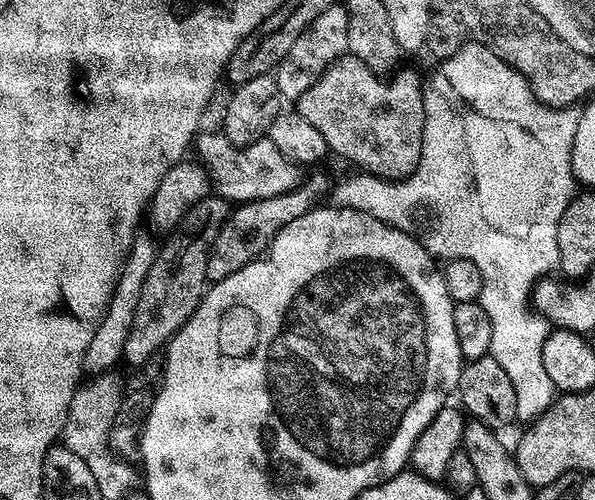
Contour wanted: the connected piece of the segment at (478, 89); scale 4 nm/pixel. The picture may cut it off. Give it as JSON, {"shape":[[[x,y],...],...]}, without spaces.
{"shape":[[[463,45],[453,57],[445,57],[437,65],[440,66],[424,85],[424,130],[418,167],[403,181],[366,179],[363,172],[353,172],[353,177],[337,187],[335,204],[342,209],[369,213],[374,219],[411,233],[437,259],[465,257],[482,271],[479,303],[490,315],[490,327],[494,330],[490,355],[506,371],[514,387],[516,421],[531,423],[554,400],[550,375],[542,367],[542,347],[550,332],[550,322],[534,311],[532,293],[537,281],[555,274],[560,264],[558,223],[574,196],[572,140],[578,113],[572,107],[549,109],[541,104],[523,77],[498,59],[487,45]]]}

